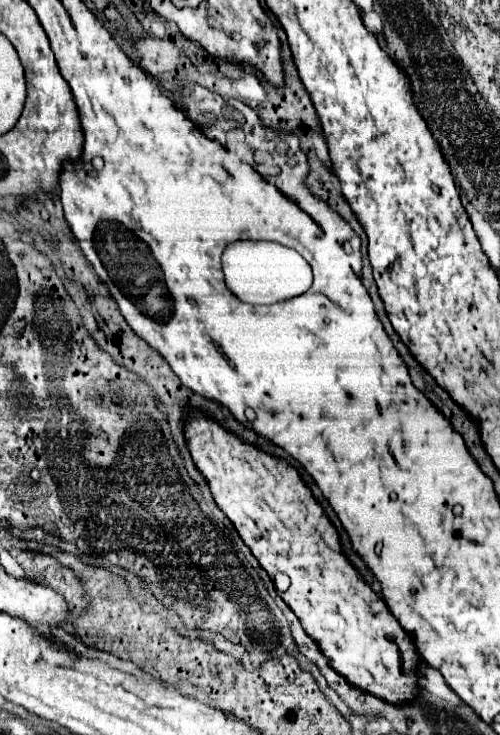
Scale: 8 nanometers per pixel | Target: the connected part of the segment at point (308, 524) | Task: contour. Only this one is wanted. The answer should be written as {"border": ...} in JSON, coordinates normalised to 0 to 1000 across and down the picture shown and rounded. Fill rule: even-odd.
{"border":[[[396,562],[380,565],[376,570],[372,600],[396,641],[420,660],[432,687],[468,712],[504,755],[520,763],[544,788],[552,780],[572,780],[580,785],[580,799],[560,807],[560,812],[592,834],[608,859],[640,878],[644,888],[660,897],[660,907],[692,927],[748,943],[752,948],[772,951],[776,956],[808,956],[812,951],[824,951],[832,946],[832,880],[800,848],[784,842],[772,820],[724,790],[716,777],[684,755],[672,720],[648,701],[644,690],[628,682],[596,641],[556,622],[484,605],[476,595]]]}

